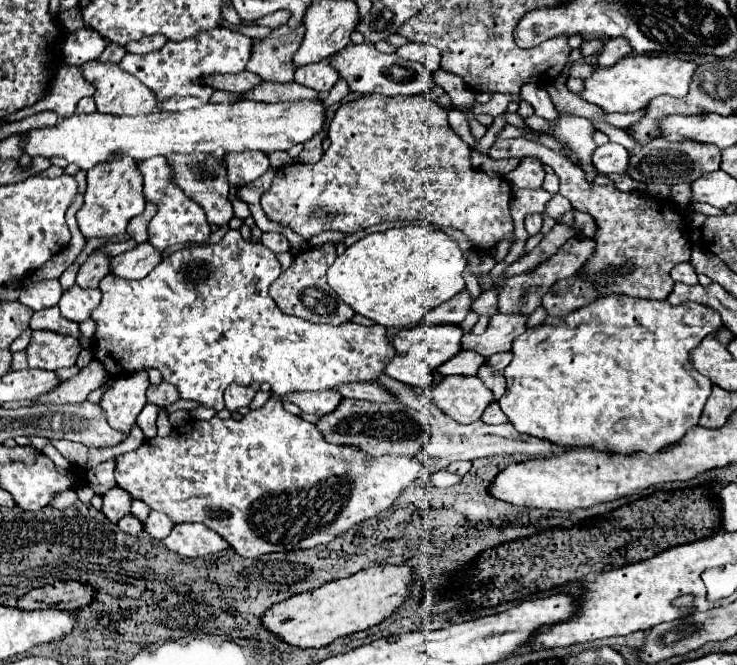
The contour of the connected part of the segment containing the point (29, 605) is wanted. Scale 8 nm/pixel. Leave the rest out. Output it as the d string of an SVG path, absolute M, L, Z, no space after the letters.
M55 582L43 588L35 588L19 598L17 608L23 610L79 610L83 604L91 604L97 596L97 590L91 584L83 582Z

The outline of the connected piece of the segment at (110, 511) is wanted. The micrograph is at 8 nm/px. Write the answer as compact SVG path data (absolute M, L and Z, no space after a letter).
M115 486L113 490L109 490L103 496L103 508L101 510L111 522L119 522L123 516L127 516L131 512L131 496L129 496L129 492Z

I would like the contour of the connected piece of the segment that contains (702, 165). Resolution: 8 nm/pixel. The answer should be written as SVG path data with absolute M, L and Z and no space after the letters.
M655 138L653 142L639 146L631 154L629 162L629 176L637 182L665 182L665 184L679 184L679 182L695 182L697 178L719 170L721 164L721 150L715 144L699 144L695 140L681 140L671 142L667 138Z

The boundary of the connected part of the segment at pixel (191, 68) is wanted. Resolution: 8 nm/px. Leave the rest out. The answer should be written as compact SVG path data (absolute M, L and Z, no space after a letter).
M215 28L215 32L203 32L203 36L195 36L195 40L185 42L167 42L161 50L151 54L127 54L119 62L119 66L141 80L149 90L155 92L157 106L163 112L183 112L201 108L209 102L211 94L217 88L205 84L205 78L215 74L239 74L245 70L255 40L247 34L231 28Z

